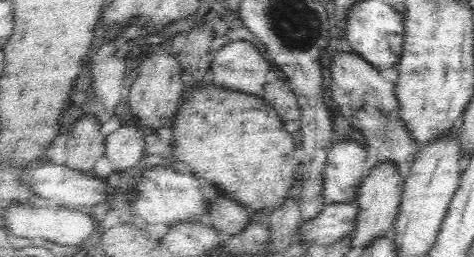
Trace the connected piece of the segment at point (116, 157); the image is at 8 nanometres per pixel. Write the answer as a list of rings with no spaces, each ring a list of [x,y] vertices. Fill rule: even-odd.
[[[121,125],[106,136],[104,155],[111,162],[112,172],[133,168],[145,155],[143,135],[136,127]]]

